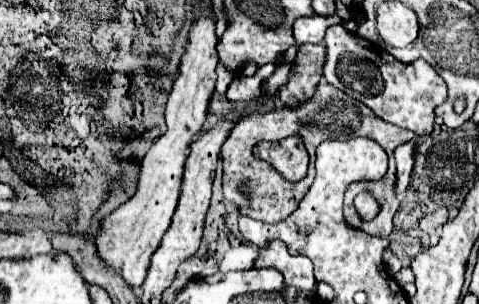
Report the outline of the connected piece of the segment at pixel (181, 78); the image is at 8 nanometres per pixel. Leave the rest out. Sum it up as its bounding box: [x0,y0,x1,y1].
[98,16,216,288]

